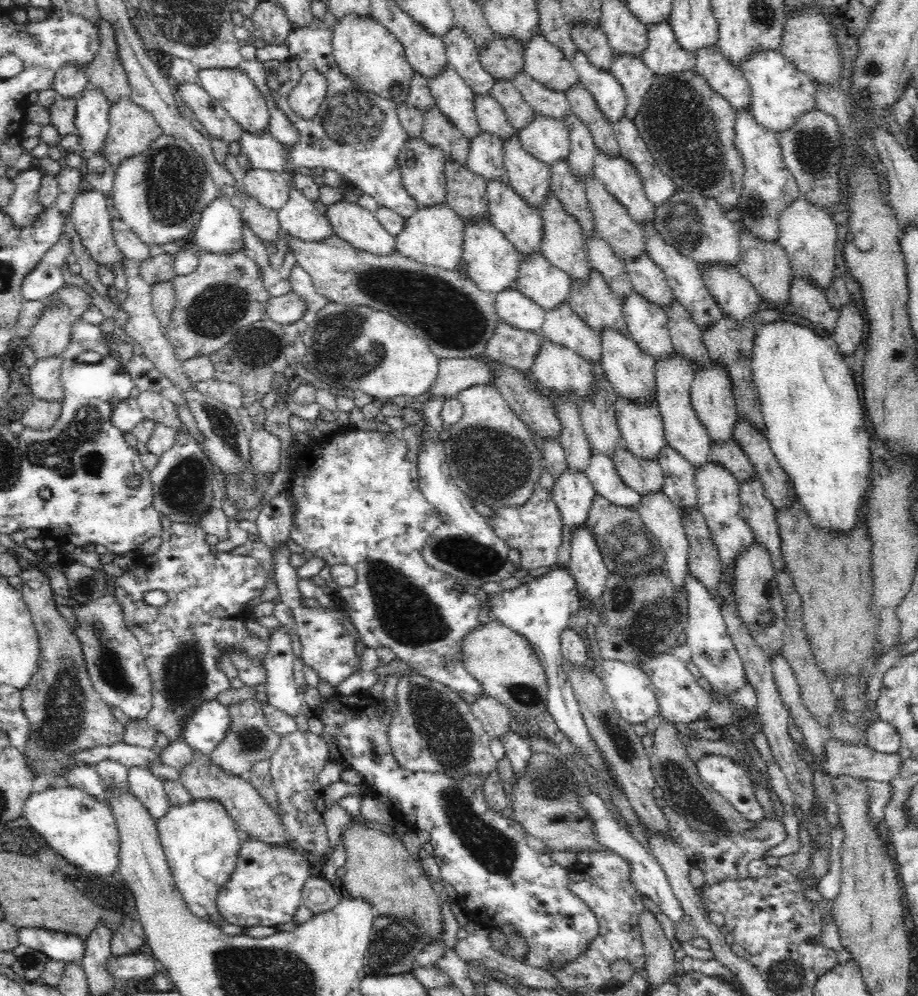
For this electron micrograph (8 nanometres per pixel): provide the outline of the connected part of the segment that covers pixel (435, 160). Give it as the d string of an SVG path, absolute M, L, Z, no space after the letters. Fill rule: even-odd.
M407 138L404 147L398 154L399 170L402 174L404 189L410 197L416 201L416 205L422 209L426 207L436 207L445 202L447 196L447 185L444 173L446 154L440 148L428 145L424 139Z

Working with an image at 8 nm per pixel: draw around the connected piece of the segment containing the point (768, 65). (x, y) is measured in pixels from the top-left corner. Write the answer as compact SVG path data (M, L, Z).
M762 50L762 52L750 54L750 56L746 56L746 60L742 62L742 66L739 68L744 78L749 82L750 91L752 91L752 94L750 94L750 111L753 117L764 130L770 130L770 132L776 133L778 138L780 138L782 133L786 133L787 130L792 129L796 125L796 118L800 114L806 114L806 112L815 109L817 86L814 80L806 73L800 72L778 51Z

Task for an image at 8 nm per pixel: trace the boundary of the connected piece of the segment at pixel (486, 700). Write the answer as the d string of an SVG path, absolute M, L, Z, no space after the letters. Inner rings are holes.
M492 696L476 698L475 702L470 704L470 711L482 723L491 740L502 741L513 726L510 709Z

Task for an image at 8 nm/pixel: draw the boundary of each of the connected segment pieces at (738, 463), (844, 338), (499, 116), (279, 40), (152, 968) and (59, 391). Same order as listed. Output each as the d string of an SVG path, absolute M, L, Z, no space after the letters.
M730 438L722 444L711 442L708 462L719 464L728 470L741 485L754 478L754 467L735 438Z
M848 303L839 311L832 340L837 344L837 351L846 359L856 352L862 344L864 316L853 303Z
M475 94L474 107L480 129L484 132L498 137L503 142L517 134L518 131L508 123L505 110L491 94Z
M258 2L251 19L254 25L252 34L268 45L284 45L288 34L293 30L284 9L272 2Z
M134 952L131 955L110 955L107 960L107 971L110 976L120 980L152 978L158 972L157 964L160 963L154 955Z
M60 356L35 360L30 367L30 386L34 397L63 402L64 391L60 384L61 368Z

